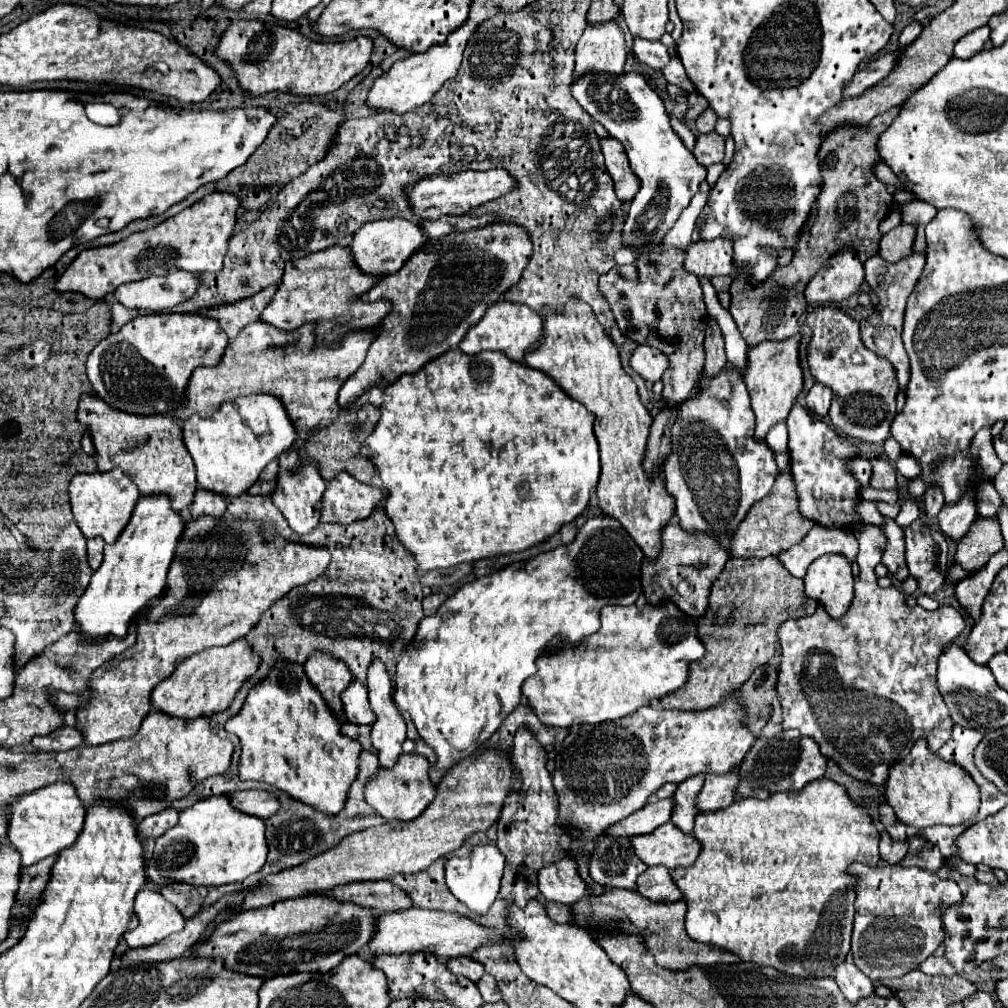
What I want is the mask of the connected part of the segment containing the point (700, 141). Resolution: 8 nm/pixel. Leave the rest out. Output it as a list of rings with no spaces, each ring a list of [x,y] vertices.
[[[716,132],[710,134],[700,134],[696,138],[696,146],[694,146],[694,156],[700,164],[710,166],[714,162],[722,162],[724,158],[724,138]]]

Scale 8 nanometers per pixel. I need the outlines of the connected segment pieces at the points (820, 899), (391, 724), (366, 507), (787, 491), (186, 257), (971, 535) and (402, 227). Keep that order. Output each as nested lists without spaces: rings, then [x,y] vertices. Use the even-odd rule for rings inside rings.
[[[818,778],[814,782],[808,782],[802,790],[796,792],[776,792],[768,796],[766,800],[758,798],[736,798],[734,804],[730,804],[726,810],[716,810],[710,814],[698,814],[694,836],[698,838],[702,850],[696,858],[696,862],[688,868],[676,868],[672,872],[674,884],[682,890],[684,900],[688,904],[686,914],[686,932],[692,940],[702,944],[712,944],[718,948],[726,948],[730,952],[736,952],[746,962],[754,962],[760,966],[772,966],[784,974],[790,976],[802,976],[802,978],[826,978],[834,976],[834,968],[846,958],[850,952],[850,936],[852,936],[852,920],[854,920],[854,900],[856,900],[856,884],[860,882],[856,876],[848,874],[848,866],[854,862],[876,866],[880,862],[878,854],[878,842],[880,832],[876,830],[872,816],[868,814],[868,806],[858,804],[854,798],[850,798],[848,790],[830,780],[830,778]]]
[[[374,660],[368,666],[368,684],[366,686],[368,686],[368,696],[370,696],[370,708],[376,714],[376,720],[372,724],[372,746],[378,752],[380,766],[392,768],[396,764],[398,756],[402,754],[402,742],[406,740],[406,722],[400,716],[396,704],[392,702],[392,680],[390,680],[390,674],[388,674],[384,662]]]
[[[338,474],[326,486],[320,520],[334,524],[354,524],[368,518],[384,498],[386,494],[380,488],[362,484],[350,474]]]
[[[780,472],[770,494],[756,502],[750,512],[746,514],[742,526],[736,530],[736,538],[732,544],[734,558],[766,558],[766,556],[778,556],[782,550],[788,550],[790,546],[798,544],[808,530],[814,526],[808,518],[802,518],[798,514],[798,494],[794,490],[794,478],[792,474]]]
[[[226,192],[206,194],[200,202],[182,210],[180,214],[164,220],[162,224],[136,232],[122,242],[102,248],[82,250],[76,260],[58,278],[58,290],[82,292],[88,298],[104,298],[112,294],[120,284],[144,280],[148,276],[168,274],[170,270],[186,270],[192,274],[222,270],[222,260],[228,250],[234,226],[238,222],[236,212],[240,208],[240,198]]]
[[[978,516],[978,520],[974,520],[970,530],[966,532],[966,538],[958,542],[954,560],[966,570],[980,570],[990,560],[990,556],[994,556],[1002,548],[1004,540],[998,520]]]
[[[388,218],[378,222],[364,224],[352,238],[350,252],[356,266],[370,276],[382,276],[398,270],[420,246],[424,244],[424,236],[418,224],[402,220],[402,218]]]

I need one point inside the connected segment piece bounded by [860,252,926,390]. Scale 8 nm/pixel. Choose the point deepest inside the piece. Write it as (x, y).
(893, 282)

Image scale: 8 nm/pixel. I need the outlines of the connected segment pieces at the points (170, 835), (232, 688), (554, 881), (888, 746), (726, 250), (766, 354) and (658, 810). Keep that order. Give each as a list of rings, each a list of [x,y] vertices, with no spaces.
[[[208,796],[180,812],[180,820],[164,836],[158,838],[148,876],[158,890],[172,882],[188,882],[194,886],[222,886],[242,882],[258,872],[268,856],[266,826],[250,814],[242,814],[230,806],[228,796]]]
[[[246,640],[232,642],[230,646],[210,648],[186,658],[174,674],[152,690],[150,702],[152,708],[164,714],[172,714],[182,720],[194,720],[200,716],[214,716],[218,712],[228,710],[234,694],[238,692],[240,684],[252,676],[258,668],[258,656],[250,650]]]
[[[570,856],[556,864],[544,866],[538,872],[538,886],[542,898],[566,906],[574,906],[580,898],[586,896],[586,882],[580,878],[578,866]]]
[[[864,522],[854,526],[852,532],[860,544],[860,574],[854,584],[854,602],[842,618],[826,616],[826,610],[818,604],[814,614],[796,620],[792,618],[780,626],[778,638],[782,646],[782,662],[778,696],[784,712],[784,730],[800,730],[804,736],[814,738],[822,754],[840,764],[850,776],[882,786],[888,778],[886,772],[890,770],[890,764],[898,764],[916,740],[926,738],[928,748],[936,752],[952,734],[954,722],[938,690],[936,664],[942,650],[946,650],[964,630],[964,618],[952,606],[940,606],[934,612],[920,606],[906,606],[906,596],[900,590],[880,588],[874,568],[882,558],[880,544],[884,542],[884,534],[878,526]]]
[[[718,238],[710,242],[692,242],[686,250],[686,270],[698,278],[714,278],[732,274],[732,242]]]
[[[800,334],[786,338],[786,342],[762,342],[748,350],[748,364],[742,370],[742,380],[746,382],[748,394],[752,398],[752,410],[756,414],[756,438],[764,442],[770,428],[784,422],[796,396],[802,390],[802,370],[798,366],[798,344]]]
[[[674,798],[650,802],[642,810],[634,812],[630,818],[610,826],[606,830],[606,834],[610,834],[610,836],[628,836],[628,838],[648,834],[648,832],[656,830],[658,826],[662,826],[670,820],[672,808],[674,808]]]

